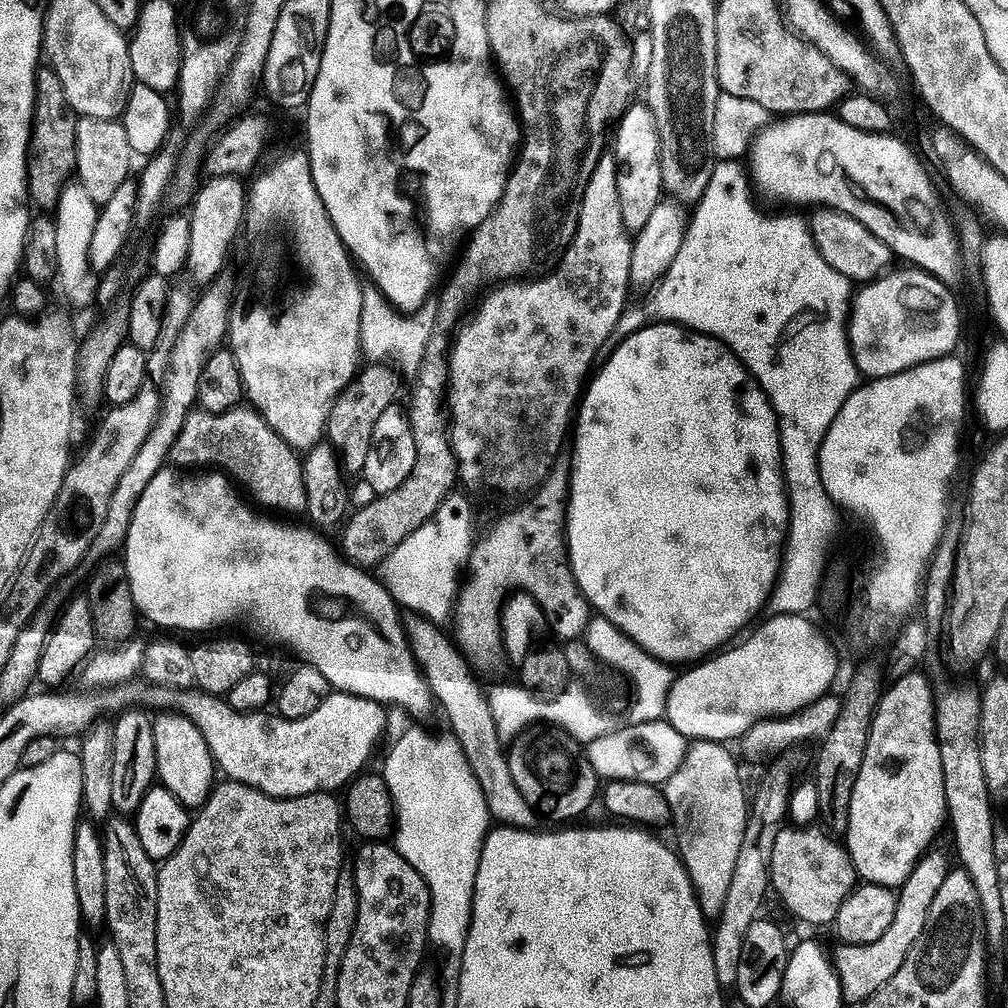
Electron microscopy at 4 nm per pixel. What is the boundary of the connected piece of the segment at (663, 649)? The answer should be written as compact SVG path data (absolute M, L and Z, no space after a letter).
M650 324L646 328L641 328L639 332L632 336L624 336L621 341L621 344L613 350L612 357L605 362L604 369L601 372L599 369L591 377L578 405L578 415L574 420L576 453L571 453L570 456L572 473L566 503L568 561L572 565L573 576L577 580L581 594L603 619L608 620L618 630L622 630L622 634L629 636L642 651L650 653L656 660L661 660L662 663L669 666L677 666L676 664L692 666L713 654L719 653L721 649L735 641L732 639L771 601L772 590L776 587L776 579L780 577L780 565L784 559L784 545L788 535L788 489L784 483L784 455L780 449L780 419L777 418L776 411L772 409L772 404L768 401L768 395L760 389L760 384L752 377L748 367L722 341L715 340L712 336L693 334L689 329L682 328L678 324Z

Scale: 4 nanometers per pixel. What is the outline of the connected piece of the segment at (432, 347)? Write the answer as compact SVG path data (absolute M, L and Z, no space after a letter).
M436 336L432 341L427 341L428 349L424 352L424 361L420 364L420 373L416 376L416 389L412 392L412 412L410 408L410 419L412 421L412 433L414 434L414 446L416 457L414 458L414 470L410 470L410 478L402 482L402 486L393 492L385 492L377 495L376 500L370 505L357 507L347 517L344 528L344 548L342 556L345 561L363 570L372 570L379 566L392 554L392 551L414 530L418 530L430 519L442 506L447 496L453 495L458 484L458 473L456 470L456 455L452 449L452 437L450 435L450 420L446 415L446 393L448 391L448 358L450 351L449 337Z

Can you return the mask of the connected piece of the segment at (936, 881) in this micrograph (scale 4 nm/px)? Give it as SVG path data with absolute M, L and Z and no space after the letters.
M928 851L917 862L916 869L910 874L910 878L898 890L896 897L898 910L894 918L894 926L890 926L890 930L886 930L886 934L882 934L882 938L878 938L878 942L874 942L870 946L854 946L853 948L840 946L837 947L837 952L834 952L836 973L840 976L840 985L844 991L845 1005L852 1006L852 1004L856 1004L856 1006L863 1006L878 989L886 986L886 982L890 982L890 978L894 978L894 974L898 974L898 970L902 970L902 962L906 962L910 950L914 950L916 943L924 937L924 931L930 925L928 921L930 918L930 908L934 906L934 898L938 898L938 890L942 890L942 882L946 882L950 871L947 854L936 851Z

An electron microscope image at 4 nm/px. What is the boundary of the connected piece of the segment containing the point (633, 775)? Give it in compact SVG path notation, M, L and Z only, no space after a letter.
M661 718L649 724L629 725L622 732L614 730L607 736L598 738L587 745L586 751L590 766L594 766L601 781L625 780L663 786L687 758L689 743L678 730L674 730L667 719Z

